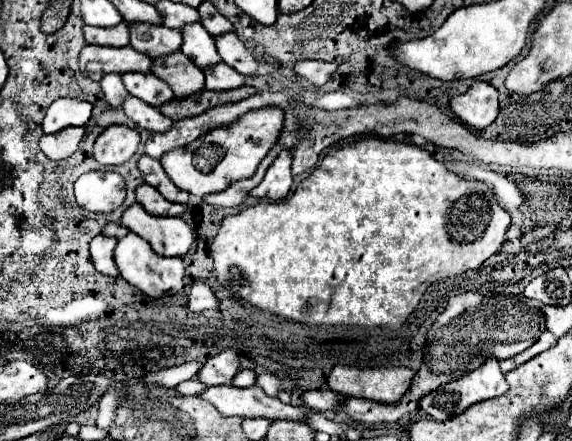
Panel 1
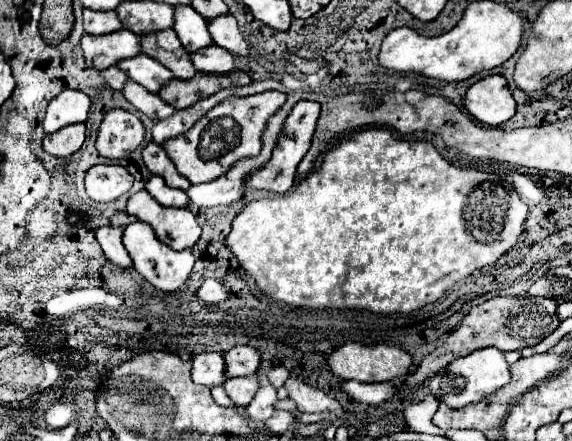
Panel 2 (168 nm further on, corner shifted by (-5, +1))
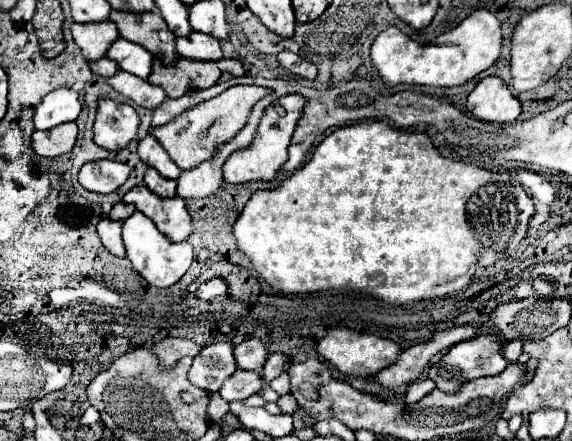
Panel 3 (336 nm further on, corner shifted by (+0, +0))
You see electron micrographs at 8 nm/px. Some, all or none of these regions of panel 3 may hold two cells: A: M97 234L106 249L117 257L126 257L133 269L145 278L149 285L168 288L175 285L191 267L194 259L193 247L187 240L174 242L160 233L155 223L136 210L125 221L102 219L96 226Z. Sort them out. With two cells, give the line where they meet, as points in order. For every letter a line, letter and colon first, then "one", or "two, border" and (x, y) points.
A: two, border (122, 221), (121, 238), (126, 256)

